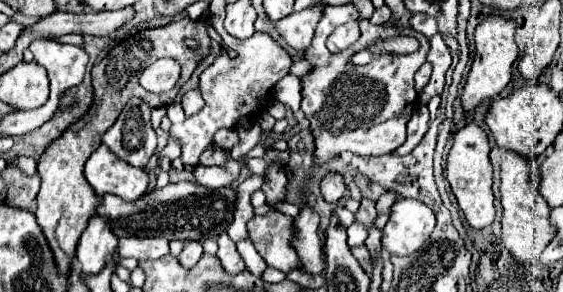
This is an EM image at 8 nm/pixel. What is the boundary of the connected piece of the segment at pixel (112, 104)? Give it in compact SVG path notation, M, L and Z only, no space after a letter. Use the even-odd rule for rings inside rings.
M183 17L165 27L141 29L139 33L125 37L107 53L105 59L101 59L101 63L93 65L93 71L91 71L93 105L79 121L71 123L55 141L49 143L47 151L41 155L39 165L37 165L37 171L41 175L41 189L37 195L37 211L35 211L37 223L41 225L47 241L53 249L57 267L61 271L65 271L65 275L69 275L69 267L71 267L71 261L75 255L75 243L77 243L79 235L83 233L83 227L87 225L89 217L95 213L95 207L99 205L93 187L87 183L87 179L83 175L83 165L89 159L89 155L101 145L101 135L117 121L119 113L133 97L141 97L149 107L171 105L175 101L175 95L179 93L181 85L191 77L191 73L197 69L201 59L205 59L209 55L209 43L211 43L211 37L207 33L207 23L203 19L193 21L191 17ZM183 37L199 39L199 43L201 43L199 55L191 55L191 51L187 51L187 47L183 47ZM163 57L171 57L181 63L181 67L183 67L181 79L175 85L175 89L171 89L169 93L161 93L161 95L145 93L141 87L137 87L139 75L145 67L149 67L151 63L155 63L157 59L163 59Z

